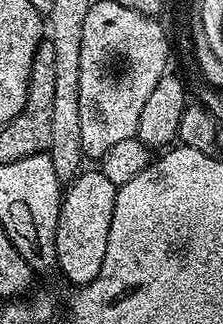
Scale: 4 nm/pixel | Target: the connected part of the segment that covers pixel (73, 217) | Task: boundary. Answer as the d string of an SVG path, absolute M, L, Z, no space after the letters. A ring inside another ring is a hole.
M83 170L69 182L69 187L58 213L56 227L53 226L53 256L57 268L65 277L81 287L92 283L101 271L105 259L106 241L109 237L110 221L116 200L114 184L101 170Z

